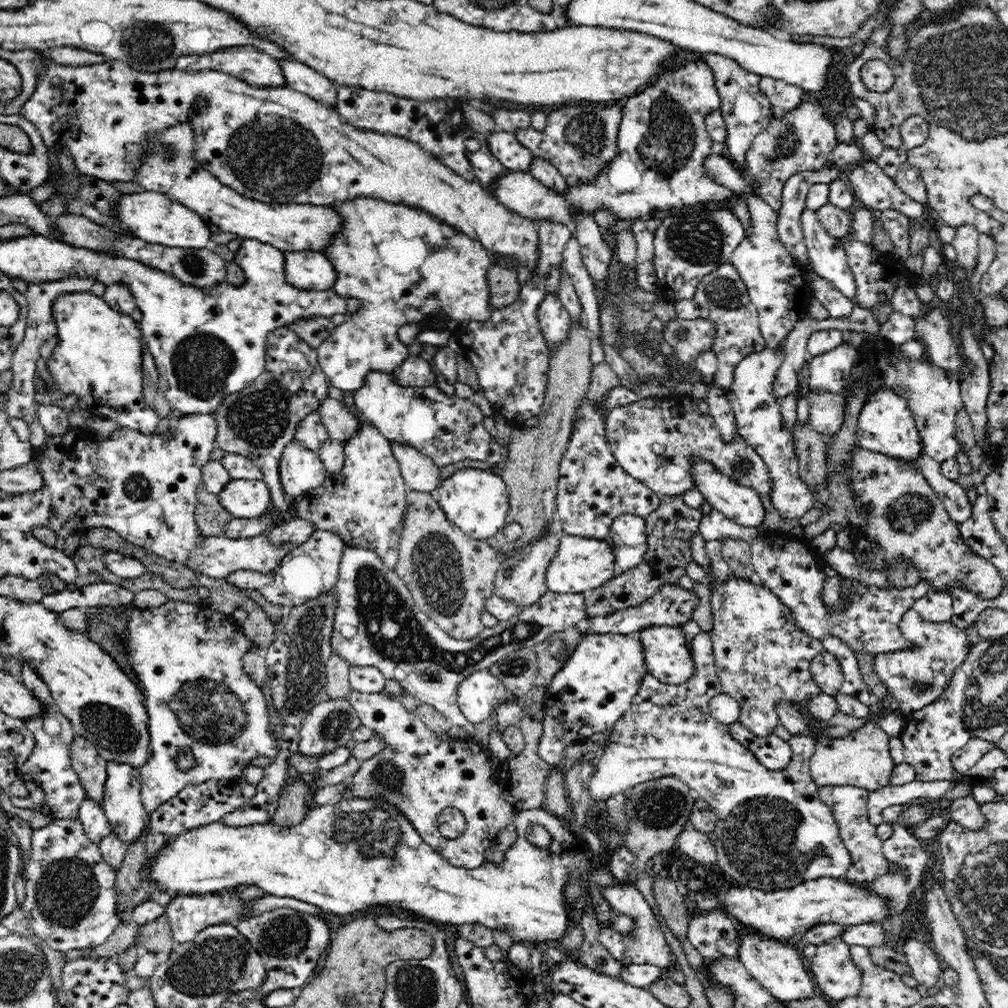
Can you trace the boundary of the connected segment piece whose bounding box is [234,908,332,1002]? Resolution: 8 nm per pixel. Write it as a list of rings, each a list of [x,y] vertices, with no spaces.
[[[276,908],[276,910],[260,914],[260,916],[240,920],[234,925],[251,942],[265,964],[265,980],[261,983],[260,988],[256,989],[256,997],[260,997],[260,1002],[273,990],[298,988],[308,984],[314,976],[314,970],[318,966],[318,960],[320,960],[322,952],[326,953],[328,951],[327,948],[332,939],[326,921],[316,917],[316,915],[308,915],[299,910],[292,910],[292,908]]]

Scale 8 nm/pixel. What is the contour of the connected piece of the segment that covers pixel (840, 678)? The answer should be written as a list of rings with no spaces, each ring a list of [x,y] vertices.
[[[825,649],[812,659],[809,671],[816,686],[824,694],[836,694],[844,682],[844,673],[840,662]]]

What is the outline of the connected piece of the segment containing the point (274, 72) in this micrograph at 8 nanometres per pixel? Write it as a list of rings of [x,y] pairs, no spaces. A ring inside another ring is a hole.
[[[250,45],[228,47],[207,55],[184,55],[176,59],[175,69],[184,71],[216,70],[231,74],[249,85],[268,89],[287,84],[280,61]]]

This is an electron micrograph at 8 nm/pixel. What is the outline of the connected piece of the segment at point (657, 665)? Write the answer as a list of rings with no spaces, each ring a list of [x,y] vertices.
[[[649,626],[637,636],[643,643],[647,671],[654,678],[669,685],[679,685],[692,677],[694,661],[682,627]]]

